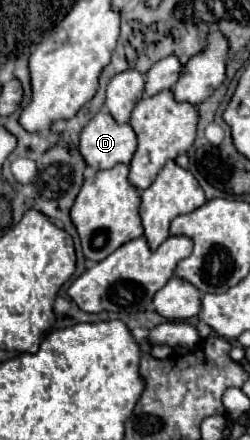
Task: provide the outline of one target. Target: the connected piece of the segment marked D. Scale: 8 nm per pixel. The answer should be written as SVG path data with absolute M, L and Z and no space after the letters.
M97 112L79 138L79 152L93 170L129 164L135 150L137 138L133 128L129 124L113 122L109 112Z

